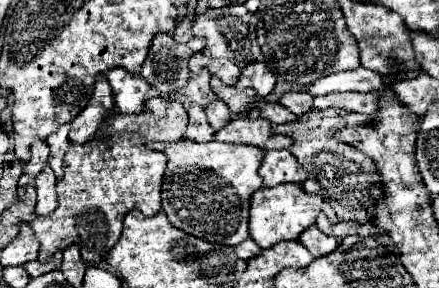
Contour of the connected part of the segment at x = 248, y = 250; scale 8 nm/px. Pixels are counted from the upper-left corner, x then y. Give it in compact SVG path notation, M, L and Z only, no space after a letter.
M248 237L244 243L240 243L240 245L236 245L234 247L234 251L236 251L236 255L240 257L240 259L244 259L244 261L248 261L250 257L256 257L262 249Z

